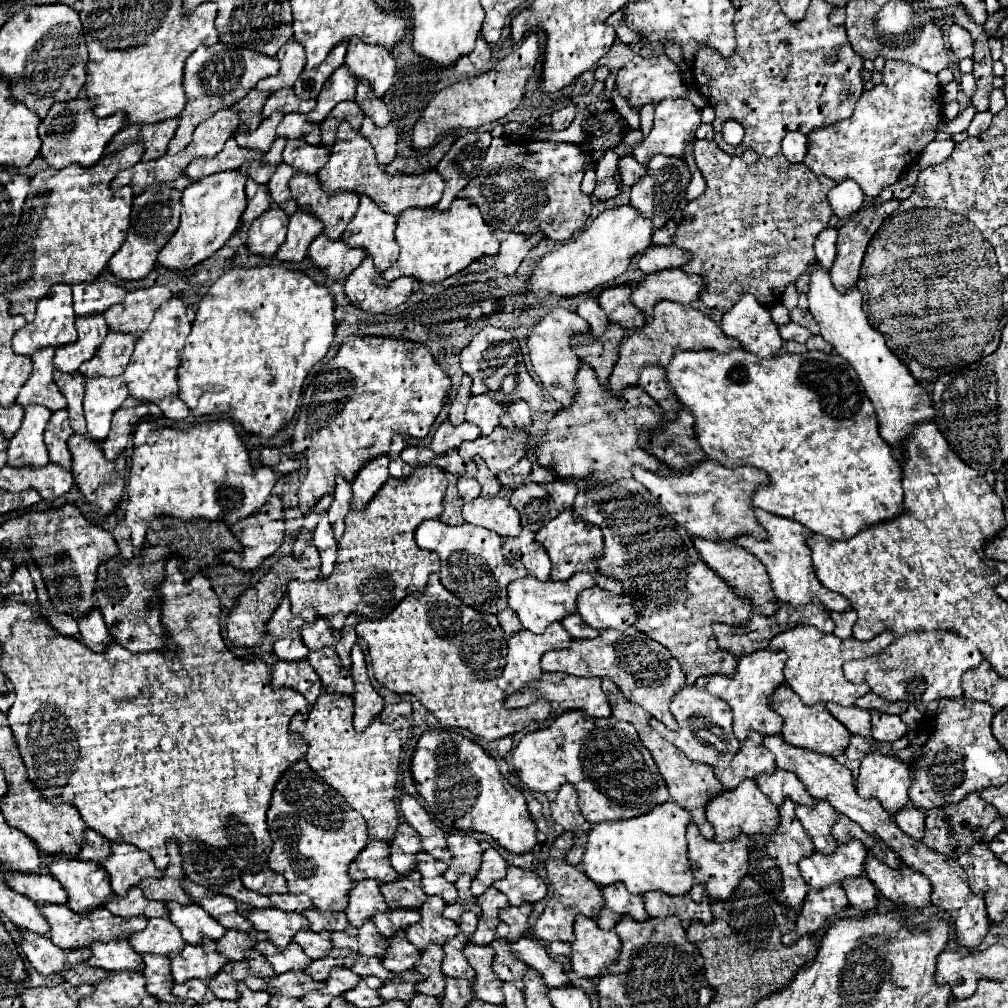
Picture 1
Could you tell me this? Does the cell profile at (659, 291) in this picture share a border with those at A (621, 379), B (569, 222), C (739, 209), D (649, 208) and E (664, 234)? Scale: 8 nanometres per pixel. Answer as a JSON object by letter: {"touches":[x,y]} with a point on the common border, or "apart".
{"A":{"touches":[666,299]},"B":"apart","C":{"touches":[696,275]},"D":"apart","E":"apart"}

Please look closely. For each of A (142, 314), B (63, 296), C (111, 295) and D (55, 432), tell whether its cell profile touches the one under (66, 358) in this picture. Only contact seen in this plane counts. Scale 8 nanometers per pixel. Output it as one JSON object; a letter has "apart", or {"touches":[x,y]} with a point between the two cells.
{"A":{"touches":[105,321]},"B":{"touches":[76,336]},"C":{"touches":[89,314]},"D":"apart"}

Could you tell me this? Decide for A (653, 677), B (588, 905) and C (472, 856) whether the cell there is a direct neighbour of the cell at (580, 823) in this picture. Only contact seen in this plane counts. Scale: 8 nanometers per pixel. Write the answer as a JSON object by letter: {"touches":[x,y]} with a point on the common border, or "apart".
{"A":"apart","B":{"touches":[567,851]},"C":"apart"}

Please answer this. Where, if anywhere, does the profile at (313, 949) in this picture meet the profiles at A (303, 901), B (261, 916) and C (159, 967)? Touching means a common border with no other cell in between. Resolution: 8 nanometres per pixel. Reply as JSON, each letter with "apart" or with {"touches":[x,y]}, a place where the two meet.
{"A":"apart","B":{"touches":[299,930]},"C":"apart"}

